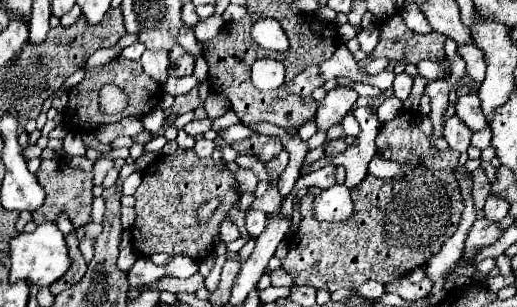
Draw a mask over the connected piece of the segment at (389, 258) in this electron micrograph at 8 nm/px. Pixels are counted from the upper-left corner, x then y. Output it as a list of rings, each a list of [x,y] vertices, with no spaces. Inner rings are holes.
[[[416,167],[410,175],[400,179],[378,179],[374,175],[366,175],[366,179],[354,187],[354,213],[346,221],[318,221],[314,215],[314,195],[306,195],[300,201],[300,227],[292,235],[288,245],[288,255],[282,259],[282,269],[294,277],[298,285],[310,285],[314,289],[336,291],[340,287],[356,287],[362,281],[378,281],[382,285],[392,283],[416,267],[426,265],[426,261],[440,251],[440,247],[450,239],[460,223],[460,215],[464,209],[464,201],[458,189],[458,183],[450,171]],[[420,211],[434,211],[434,219],[424,221],[418,219]]]

